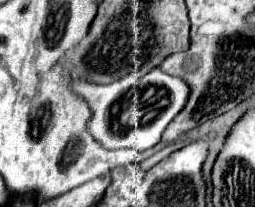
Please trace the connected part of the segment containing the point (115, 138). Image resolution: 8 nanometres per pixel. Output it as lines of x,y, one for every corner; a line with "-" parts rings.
153,69
137,81
133,79
133,75
127,75
107,85
75,81
75,89
79,93
85,93
85,99
89,101
89,107
93,111
93,117
89,121
91,135
107,149
127,147
135,151
145,151
159,143
161,133
169,125
169,121
181,111
189,95
183,79
171,77
161,69

